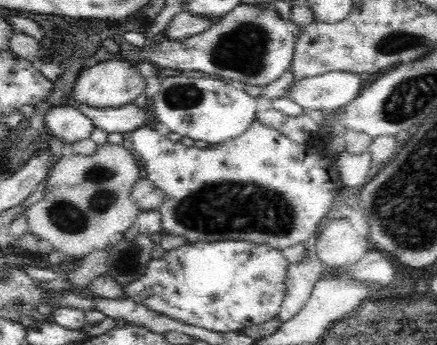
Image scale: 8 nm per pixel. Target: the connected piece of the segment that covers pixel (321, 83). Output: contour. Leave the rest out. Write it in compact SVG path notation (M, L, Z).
M329 72L293 83L284 94L303 109L334 111L361 92L361 83L355 72Z

